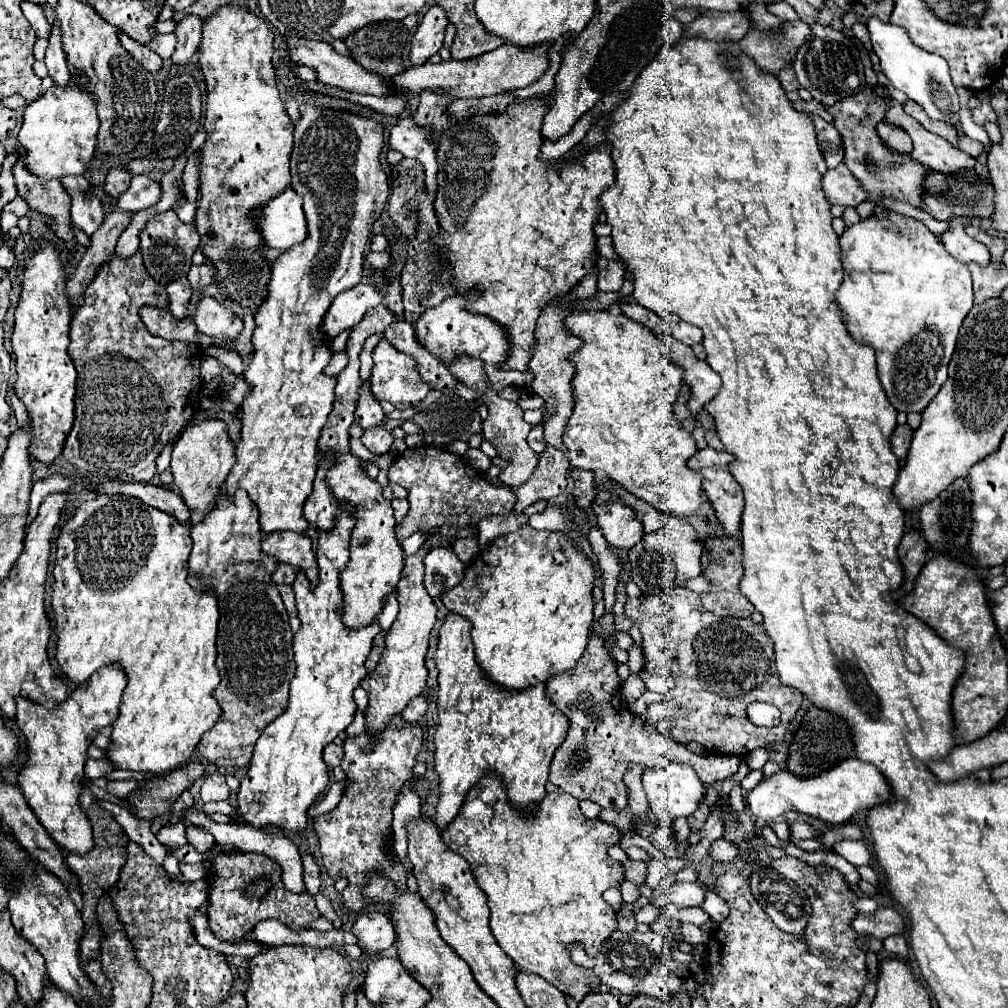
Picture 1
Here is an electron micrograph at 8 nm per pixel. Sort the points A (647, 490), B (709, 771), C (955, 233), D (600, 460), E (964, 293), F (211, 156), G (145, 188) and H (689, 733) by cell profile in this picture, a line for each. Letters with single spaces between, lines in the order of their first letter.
A D
B
C
E
F
G
H

